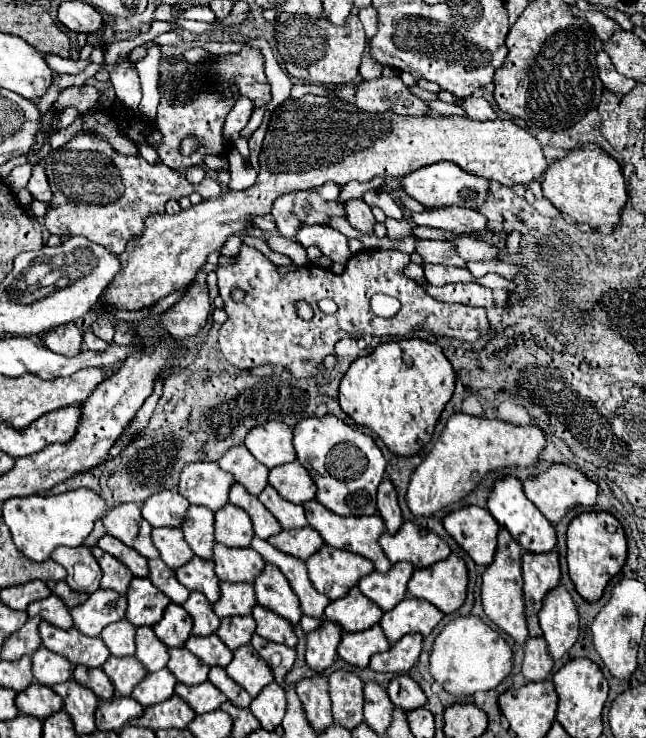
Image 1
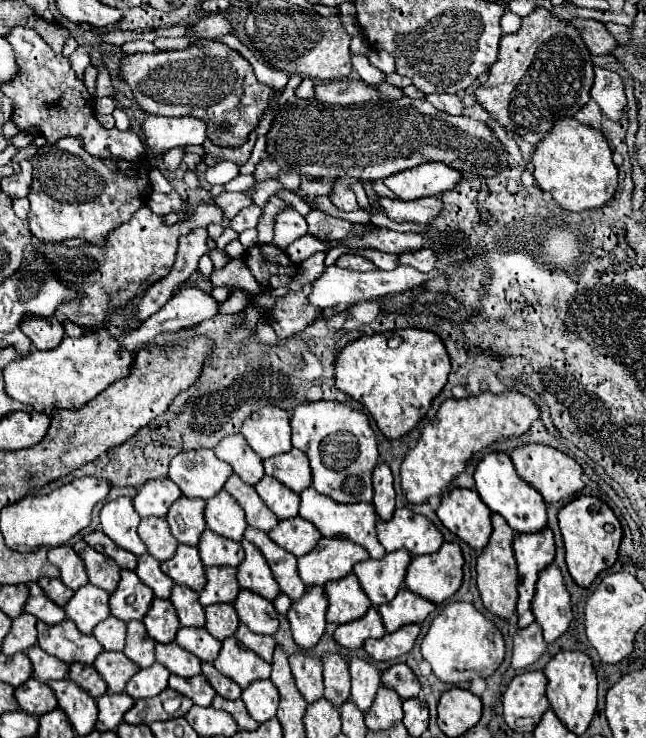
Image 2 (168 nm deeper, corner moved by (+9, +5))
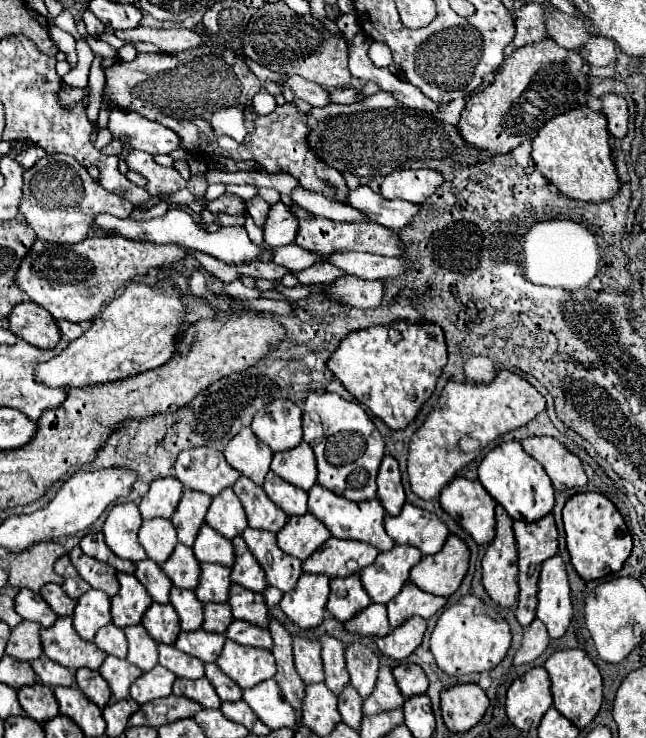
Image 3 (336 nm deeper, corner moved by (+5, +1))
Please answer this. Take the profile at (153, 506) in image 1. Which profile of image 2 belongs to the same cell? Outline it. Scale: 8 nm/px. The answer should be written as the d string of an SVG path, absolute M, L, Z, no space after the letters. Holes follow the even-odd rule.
M148 480L138 496L134 498L134 508L140 514L140 518L148 518L148 516L158 516L164 518L170 510L170 506L182 496L180 488L170 480Z

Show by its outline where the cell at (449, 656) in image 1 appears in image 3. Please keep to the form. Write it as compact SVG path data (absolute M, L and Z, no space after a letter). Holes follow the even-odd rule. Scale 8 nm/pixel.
M474 594L462 596L454 606L446 608L430 636L430 652L438 668L450 676L464 676L496 668L510 646L510 626L504 618L490 612L488 604Z

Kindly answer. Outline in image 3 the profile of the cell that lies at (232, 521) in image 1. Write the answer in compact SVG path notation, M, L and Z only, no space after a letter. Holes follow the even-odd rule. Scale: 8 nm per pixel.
M232 488L222 490L218 496L214 496L206 514L206 524L230 540L244 532L248 526L246 514Z

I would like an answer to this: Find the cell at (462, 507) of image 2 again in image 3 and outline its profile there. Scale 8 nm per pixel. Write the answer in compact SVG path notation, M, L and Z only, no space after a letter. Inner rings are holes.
M456 476L452 482L448 482L448 486L444 486L440 504L478 544L492 542L496 500L482 488L478 480Z

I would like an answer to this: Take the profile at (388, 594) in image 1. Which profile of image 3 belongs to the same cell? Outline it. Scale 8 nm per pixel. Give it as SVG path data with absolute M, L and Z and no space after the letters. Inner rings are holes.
M396 544L388 552L380 552L374 564L360 572L362 584L372 598L372 602L386 604L400 594L402 584L406 584L410 568L420 562L422 554L410 544Z

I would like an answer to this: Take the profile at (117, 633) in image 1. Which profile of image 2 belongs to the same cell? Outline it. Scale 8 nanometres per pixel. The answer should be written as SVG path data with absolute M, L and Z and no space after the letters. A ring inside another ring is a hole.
M110 616L94 628L94 638L102 644L104 650L124 650L126 622Z

